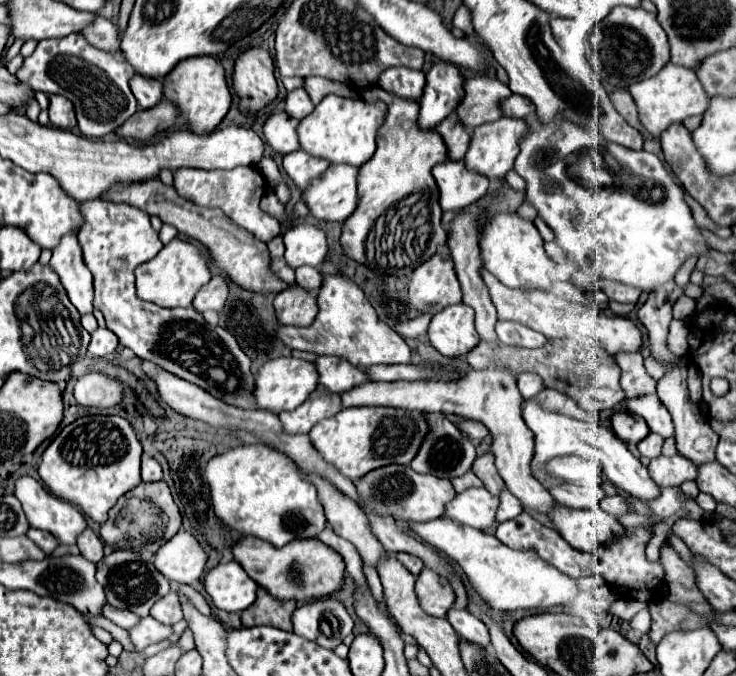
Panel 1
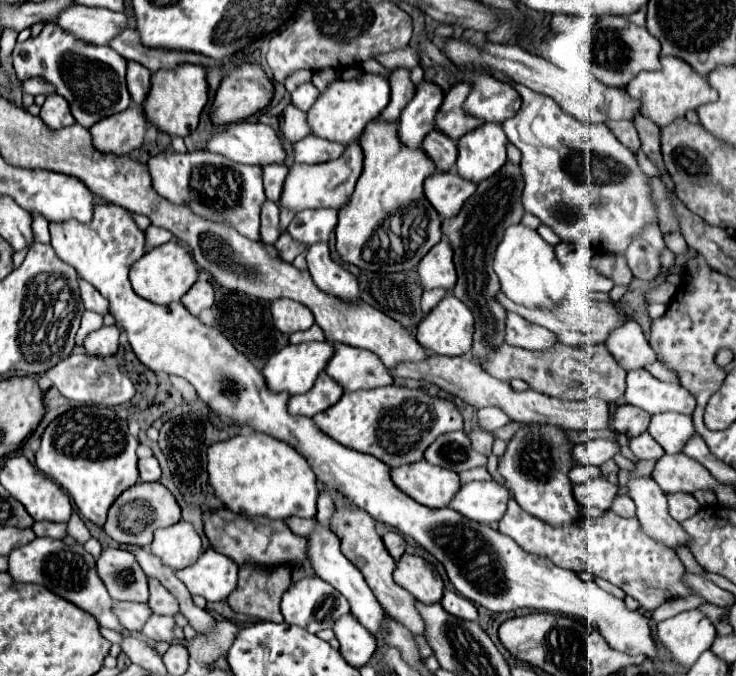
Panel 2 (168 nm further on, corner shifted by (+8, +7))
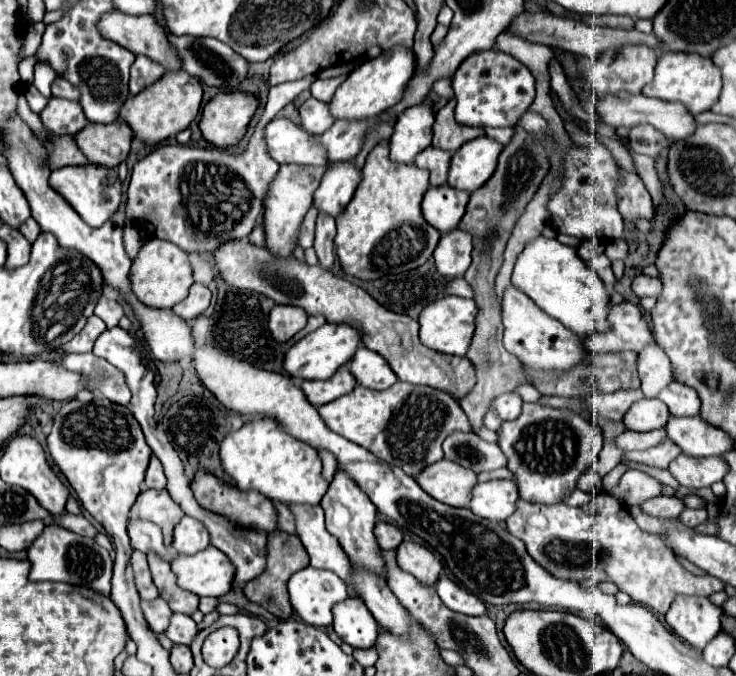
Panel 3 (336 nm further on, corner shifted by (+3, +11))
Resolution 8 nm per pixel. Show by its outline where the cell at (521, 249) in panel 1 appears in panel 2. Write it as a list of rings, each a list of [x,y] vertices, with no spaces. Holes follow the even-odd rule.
[[[521,222],[509,226],[503,232],[503,238],[493,256],[493,270],[499,276],[503,294],[523,306],[551,308],[563,298],[567,290],[567,276],[563,274],[563,268],[555,258],[553,246]]]

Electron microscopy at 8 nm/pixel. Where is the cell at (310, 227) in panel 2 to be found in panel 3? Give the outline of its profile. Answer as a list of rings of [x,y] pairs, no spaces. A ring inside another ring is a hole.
[[[332,162],[330,168],[324,172],[320,186],[314,192],[314,204],[320,212],[328,212],[338,216],[346,204],[352,200],[354,190],[362,180],[360,168],[354,162]]]

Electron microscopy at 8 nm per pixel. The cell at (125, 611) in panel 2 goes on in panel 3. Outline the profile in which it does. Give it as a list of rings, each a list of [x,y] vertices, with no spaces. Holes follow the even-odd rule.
[[[156,598],[154,602],[142,602],[142,610],[144,610],[144,618],[148,620],[150,628],[160,634],[160,632],[166,632],[168,624],[170,624],[170,616],[174,614],[168,606],[166,600],[162,598]]]

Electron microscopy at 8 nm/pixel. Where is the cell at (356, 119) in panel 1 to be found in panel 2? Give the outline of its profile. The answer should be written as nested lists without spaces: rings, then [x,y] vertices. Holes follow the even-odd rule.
[[[361,72],[355,80],[335,80],[321,92],[321,96],[315,100],[315,104],[307,110],[307,124],[311,128],[313,136],[337,142],[341,146],[349,146],[359,140],[365,124],[373,118],[377,118],[383,108],[389,104],[389,80],[383,80],[383,76],[367,76]]]

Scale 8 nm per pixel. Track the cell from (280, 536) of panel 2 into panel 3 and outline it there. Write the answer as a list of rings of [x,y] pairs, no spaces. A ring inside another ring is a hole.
[[[198,470],[194,474],[194,480],[190,482],[190,488],[194,492],[196,502],[202,508],[212,510],[216,514],[224,514],[226,518],[230,518],[232,522],[236,522],[240,526],[250,526],[250,528],[256,528],[256,530],[266,530],[266,532],[272,532],[276,528],[274,504],[266,496],[260,496],[260,492],[244,492],[244,490],[238,490],[236,486],[230,486],[230,484],[222,482],[220,478],[216,478],[214,474],[210,474],[206,470]]]

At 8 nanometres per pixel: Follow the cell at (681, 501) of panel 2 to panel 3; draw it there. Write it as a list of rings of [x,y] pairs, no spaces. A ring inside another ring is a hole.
[[[686,508],[682,514],[680,514],[680,522],[684,524],[684,526],[690,526],[690,528],[694,528],[694,526],[698,526],[698,524],[704,524],[708,520],[708,512],[702,508],[702,510],[690,510],[690,508]]]

